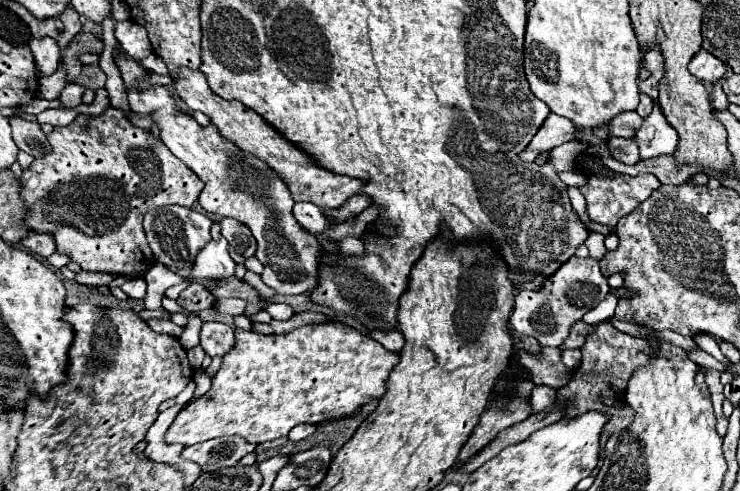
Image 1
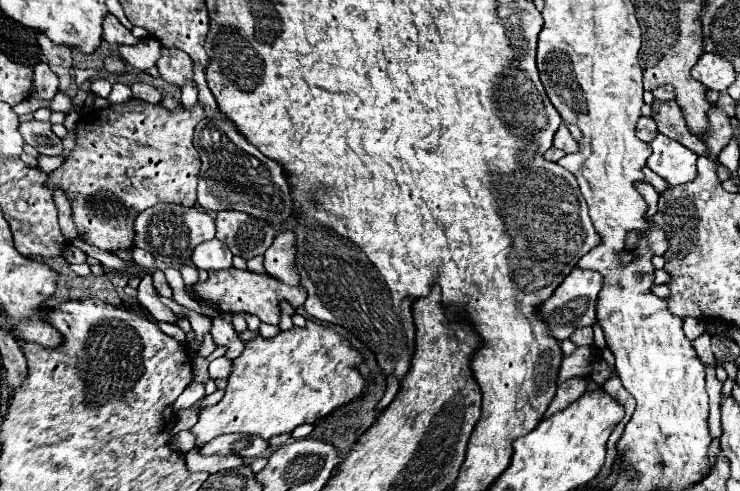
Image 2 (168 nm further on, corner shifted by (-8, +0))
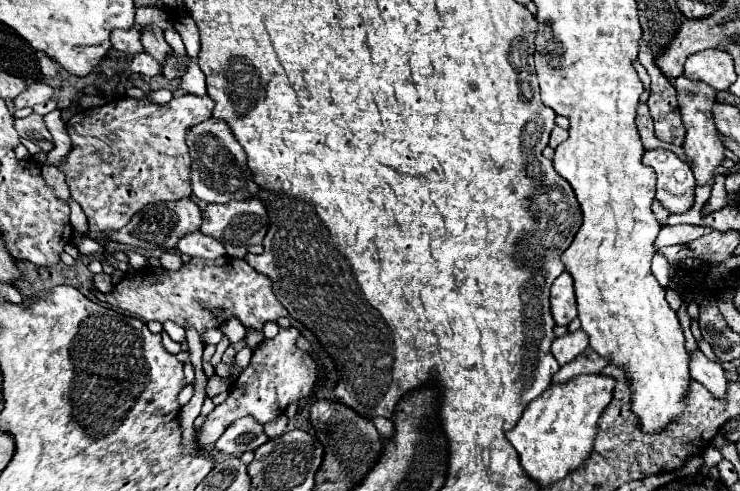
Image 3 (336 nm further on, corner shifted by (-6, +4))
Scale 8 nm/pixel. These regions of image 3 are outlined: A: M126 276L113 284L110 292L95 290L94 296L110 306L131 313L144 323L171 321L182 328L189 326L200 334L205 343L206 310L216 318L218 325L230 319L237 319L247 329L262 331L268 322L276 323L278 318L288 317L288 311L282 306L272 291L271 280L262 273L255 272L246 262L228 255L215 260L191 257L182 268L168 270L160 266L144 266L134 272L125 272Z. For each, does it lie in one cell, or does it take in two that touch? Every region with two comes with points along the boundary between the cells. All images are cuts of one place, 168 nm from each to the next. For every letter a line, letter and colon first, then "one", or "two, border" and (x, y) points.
A: one

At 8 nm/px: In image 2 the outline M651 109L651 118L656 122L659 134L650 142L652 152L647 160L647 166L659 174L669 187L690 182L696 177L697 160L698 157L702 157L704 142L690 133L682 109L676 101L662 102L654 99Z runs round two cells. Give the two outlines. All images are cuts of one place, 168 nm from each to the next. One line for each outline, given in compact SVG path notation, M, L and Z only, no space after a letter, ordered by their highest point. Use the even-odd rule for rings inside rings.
M654 99L651 109L651 118L657 124L658 133L676 139L680 144L683 144L686 148L690 148L699 157L702 157L702 150L704 150L702 146L704 146L704 142L690 133L684 120L682 109L676 101L662 102Z
M659 133L650 142L651 155L647 166L659 174L669 187L688 183L697 174L698 154L676 139Z

